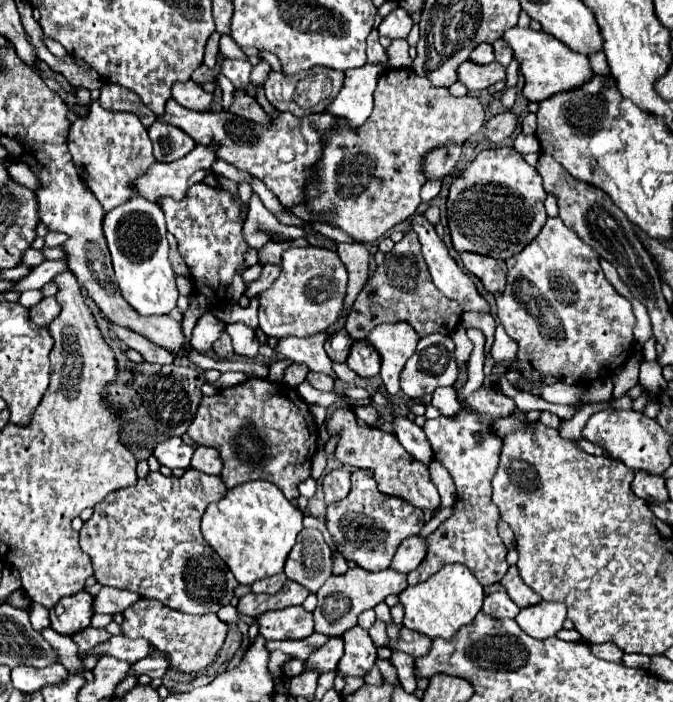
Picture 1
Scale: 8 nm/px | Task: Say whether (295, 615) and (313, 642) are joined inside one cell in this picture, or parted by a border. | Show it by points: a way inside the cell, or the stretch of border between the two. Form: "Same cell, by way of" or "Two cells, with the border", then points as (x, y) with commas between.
Two cells, with the border (266, 640), (282, 641), (308, 639), (308, 636), (311, 636), (315, 631)

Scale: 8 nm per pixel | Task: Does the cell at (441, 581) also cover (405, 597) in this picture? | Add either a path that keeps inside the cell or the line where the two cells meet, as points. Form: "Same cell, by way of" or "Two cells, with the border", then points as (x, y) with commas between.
Same cell, by way of (423, 593)

